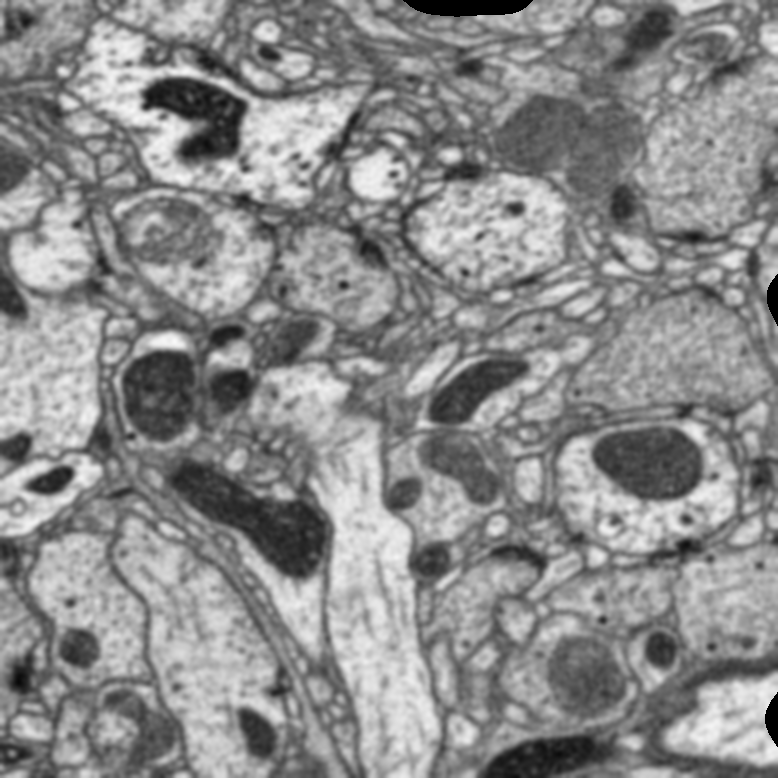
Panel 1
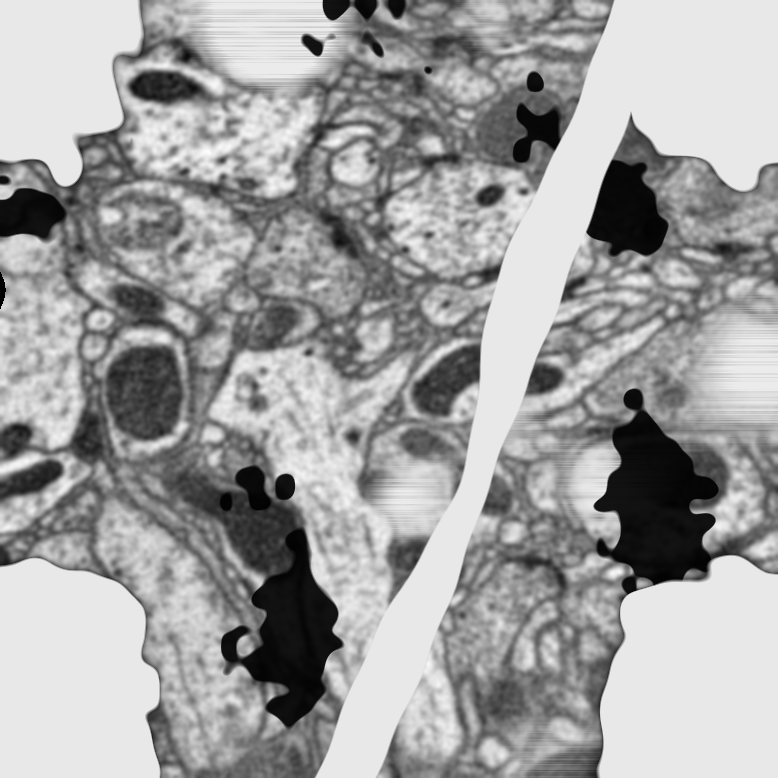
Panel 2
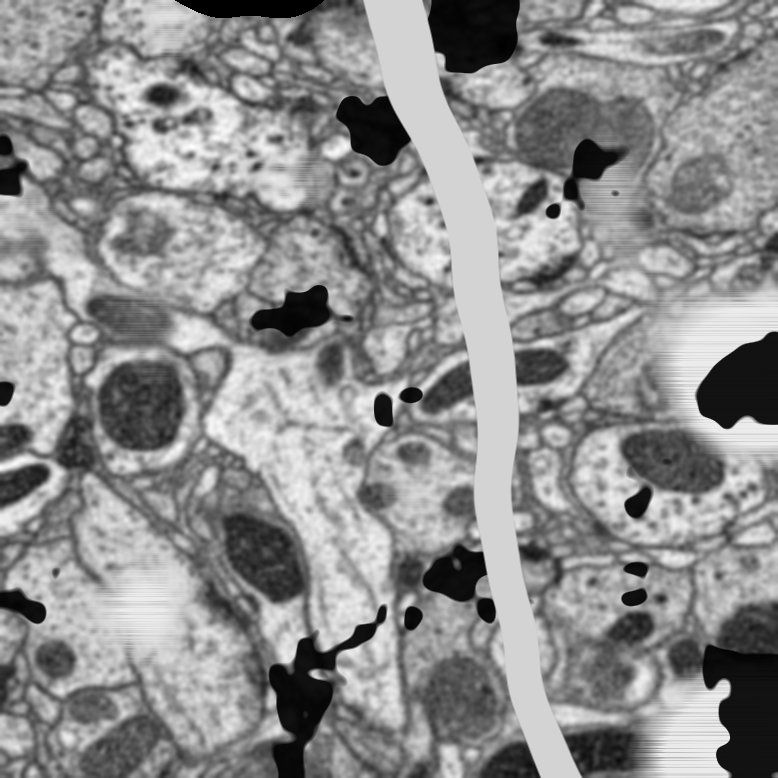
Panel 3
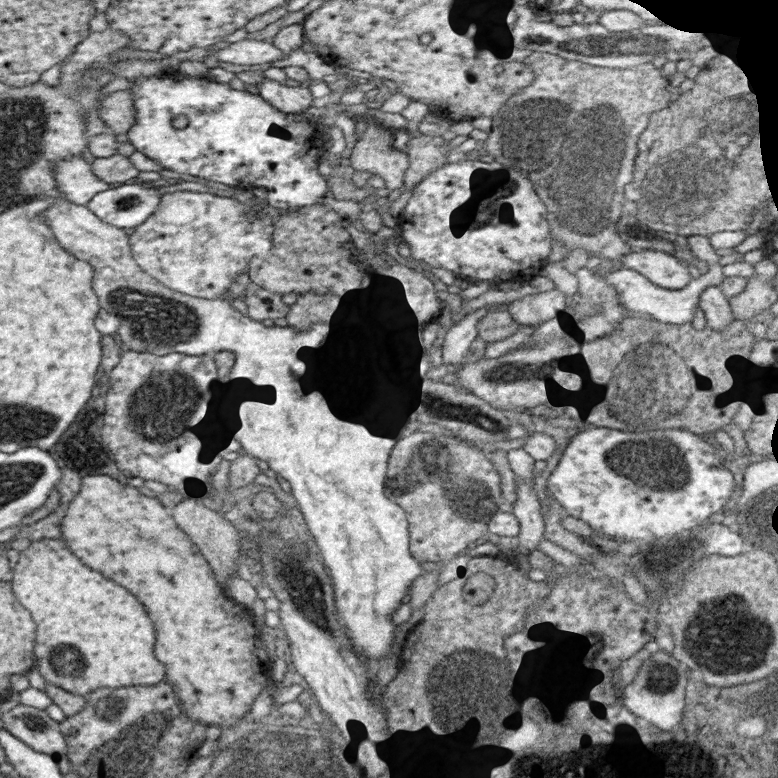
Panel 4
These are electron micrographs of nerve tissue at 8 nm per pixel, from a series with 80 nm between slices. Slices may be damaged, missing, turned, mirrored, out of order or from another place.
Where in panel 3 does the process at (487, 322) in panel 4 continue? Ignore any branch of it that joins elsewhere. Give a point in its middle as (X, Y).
(542, 323)

